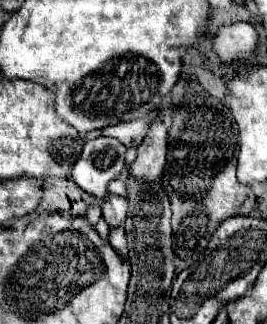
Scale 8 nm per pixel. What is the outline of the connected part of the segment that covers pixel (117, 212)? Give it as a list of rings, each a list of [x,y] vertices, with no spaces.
[[[108,194],[108,196],[102,200],[102,214],[104,214],[104,218],[108,220],[110,226],[124,224],[126,210],[128,210],[128,202],[126,202],[126,198],[122,198],[122,196]]]

